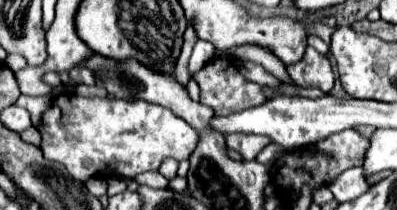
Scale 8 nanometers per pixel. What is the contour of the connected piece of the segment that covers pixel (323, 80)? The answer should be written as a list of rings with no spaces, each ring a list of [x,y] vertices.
[[[308,46],[306,56],[298,64],[288,66],[288,74],[298,86],[318,86],[324,92],[330,92],[334,86],[330,60],[316,52],[312,46]]]

